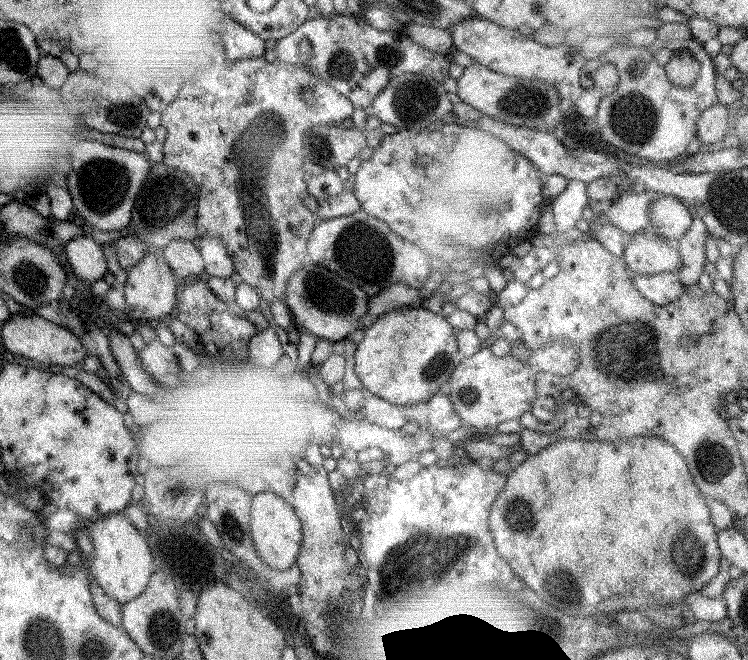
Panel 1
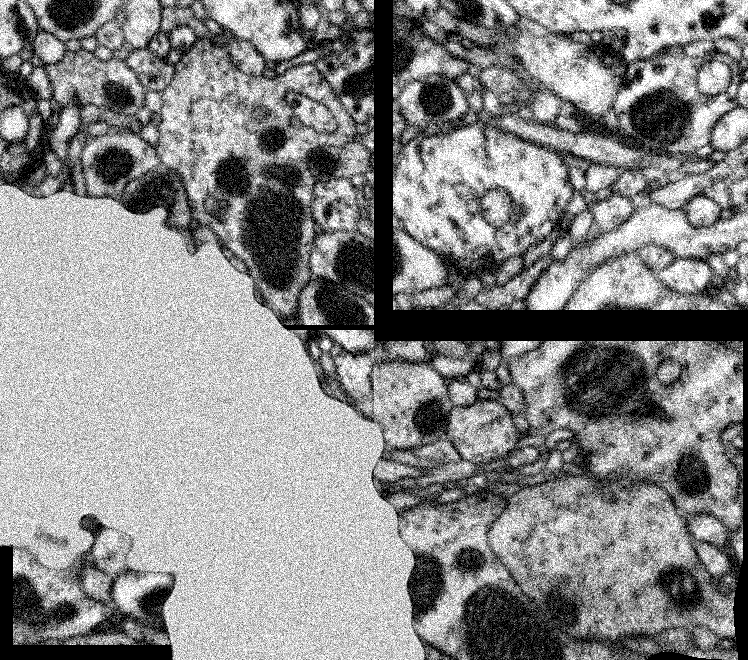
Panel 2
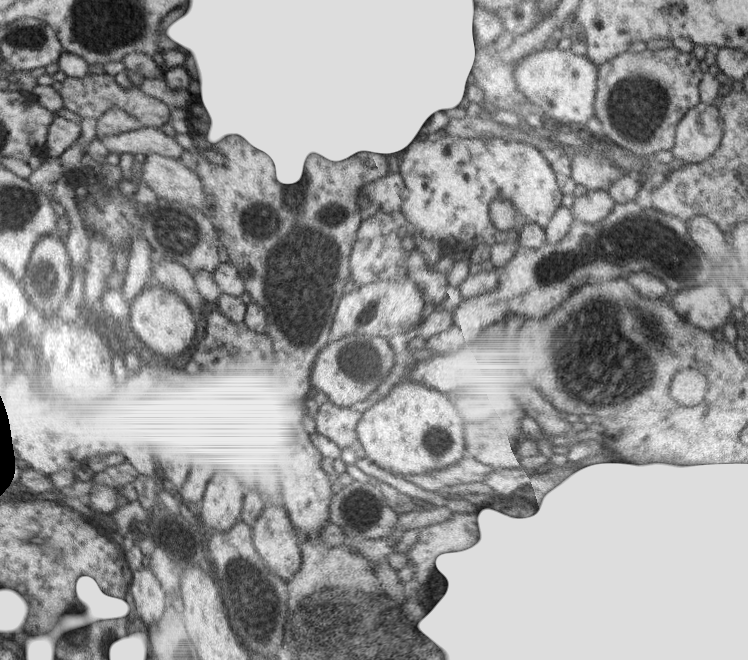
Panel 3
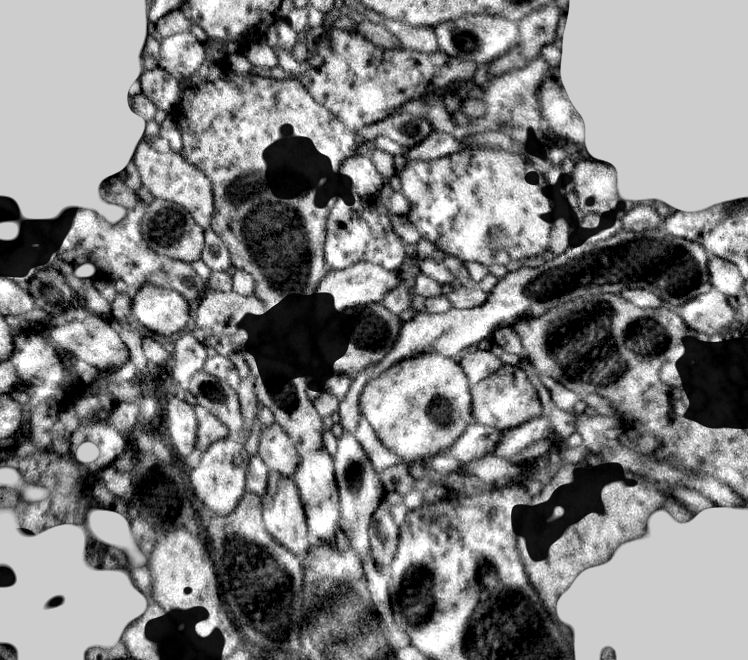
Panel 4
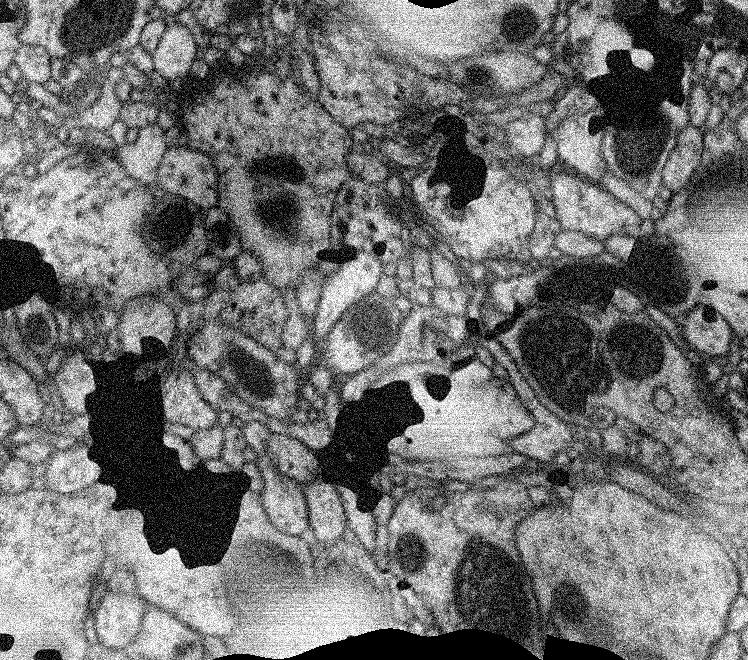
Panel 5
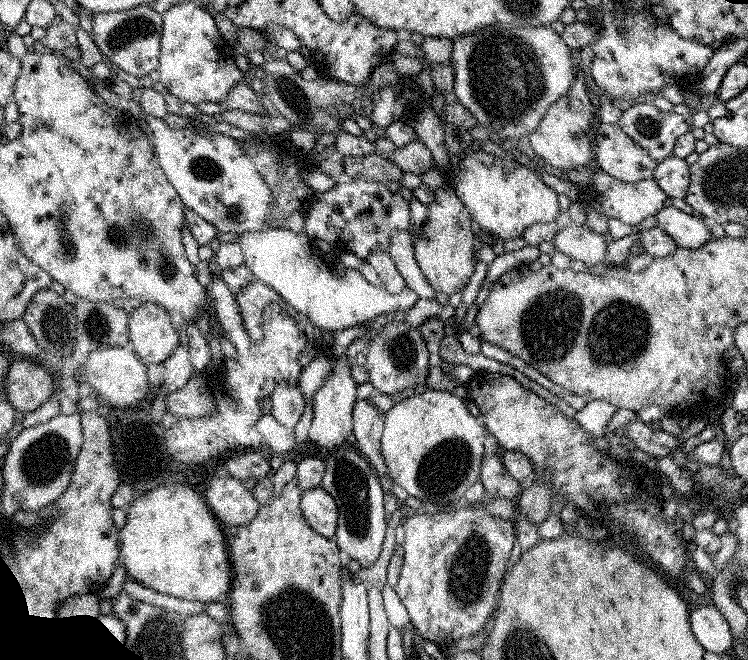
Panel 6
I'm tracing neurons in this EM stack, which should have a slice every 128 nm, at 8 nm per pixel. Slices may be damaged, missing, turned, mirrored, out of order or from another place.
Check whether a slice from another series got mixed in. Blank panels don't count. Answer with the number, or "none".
none

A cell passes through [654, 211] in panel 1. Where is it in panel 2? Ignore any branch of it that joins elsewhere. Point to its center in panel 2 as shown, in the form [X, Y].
[702, 212]

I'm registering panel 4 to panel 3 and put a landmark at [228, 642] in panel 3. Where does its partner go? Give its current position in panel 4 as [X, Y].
[227, 622]

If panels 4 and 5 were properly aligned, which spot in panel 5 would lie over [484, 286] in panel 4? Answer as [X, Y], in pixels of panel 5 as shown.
[472, 282]

